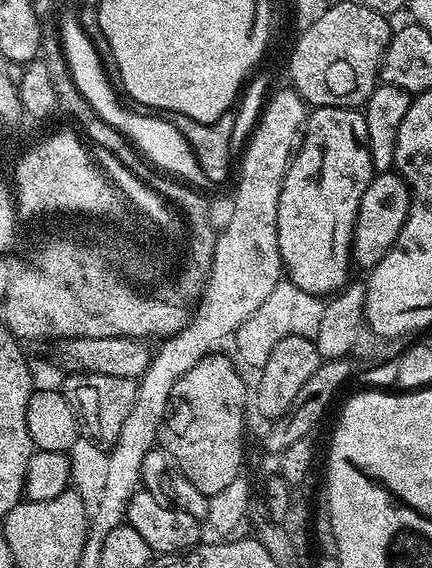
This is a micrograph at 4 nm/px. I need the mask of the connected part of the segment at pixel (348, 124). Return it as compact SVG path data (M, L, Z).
M314 108L304 125L304 139L291 159L280 190L278 237L282 267L289 283L323 298L346 287L346 275L352 269L350 243L354 241L356 214L360 198L364 198L364 190L368 190L368 182L373 175L365 115L356 108Z

